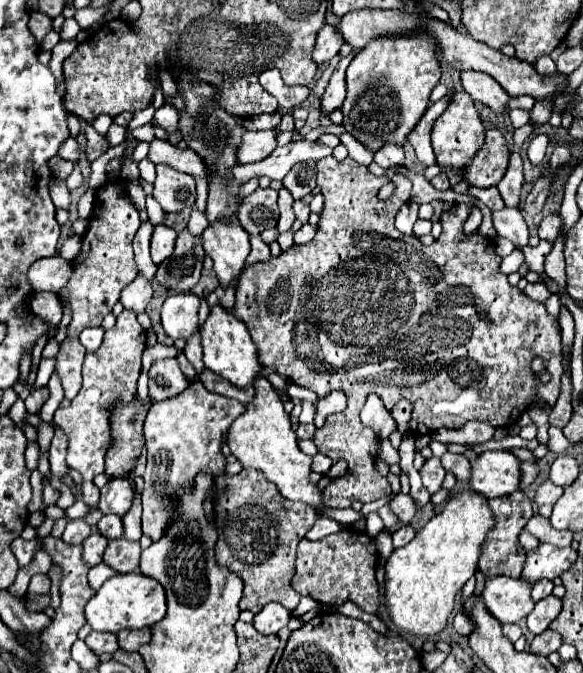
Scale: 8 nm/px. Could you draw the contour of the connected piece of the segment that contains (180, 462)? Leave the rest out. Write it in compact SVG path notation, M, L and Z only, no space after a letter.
M197 380L191 386L187 386L187 390L183 390L179 396L167 398L163 402L155 402L151 406L147 420L145 420L147 472L143 476L145 478L145 490L143 490L141 500L143 500L143 534L149 536L153 542L161 538L163 526L167 526L167 522L171 522L171 514L173 514L173 506L175 506L173 494L177 490L191 486L197 472L211 472L213 476L219 474L209 464L223 464L223 460L225 460L225 456L221 454L223 436L229 430L229 426L233 424L233 420L237 416L241 416L243 412L245 412L245 404L241 404L233 398L225 398L221 394L213 394L213 392L205 390L205 386Z

